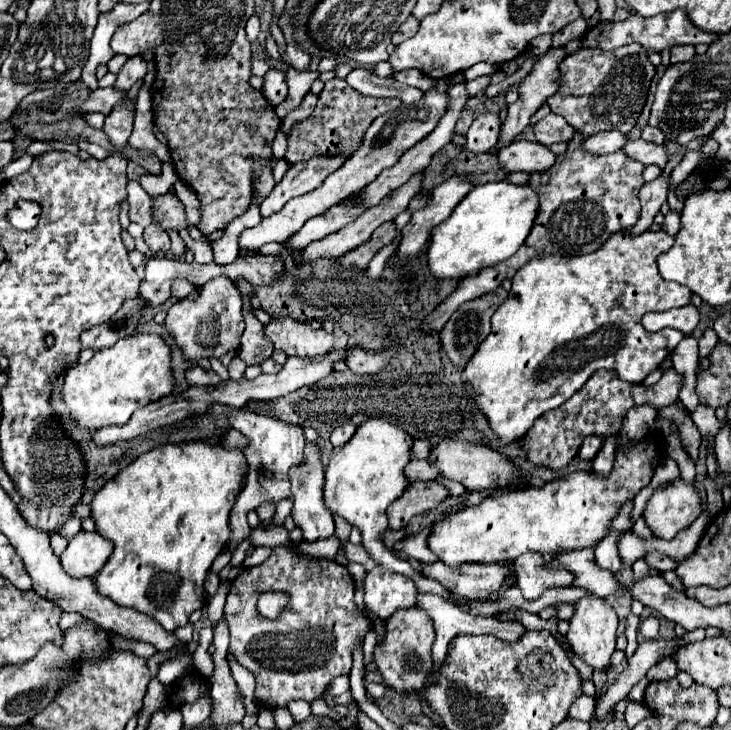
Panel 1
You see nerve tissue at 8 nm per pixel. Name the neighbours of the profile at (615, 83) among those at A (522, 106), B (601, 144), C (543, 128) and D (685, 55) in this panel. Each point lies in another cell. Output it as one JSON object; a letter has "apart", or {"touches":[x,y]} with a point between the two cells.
{"A":{"touches":[559,79]},"B":{"touches":[608,130]},"C":{"touches":[564,119]},"D":"apart"}

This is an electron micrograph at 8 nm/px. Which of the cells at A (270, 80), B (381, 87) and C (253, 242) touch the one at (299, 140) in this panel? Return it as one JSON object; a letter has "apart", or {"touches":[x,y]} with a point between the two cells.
{"A":"apart","B":{"touches":[369,95]},"C":{"touches":[370,124]}}

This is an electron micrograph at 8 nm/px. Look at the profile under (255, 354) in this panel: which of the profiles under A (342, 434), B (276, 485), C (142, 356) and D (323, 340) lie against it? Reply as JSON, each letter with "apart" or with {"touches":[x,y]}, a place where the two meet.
{"A":"apart","B":"apart","C":"apart","D":{"touches":[267,338]}}

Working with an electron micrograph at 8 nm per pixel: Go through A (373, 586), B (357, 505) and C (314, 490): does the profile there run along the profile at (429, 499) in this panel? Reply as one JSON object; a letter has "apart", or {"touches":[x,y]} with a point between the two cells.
{"A":"apart","B":{"touches":[392,502]},"C":"apart"}

